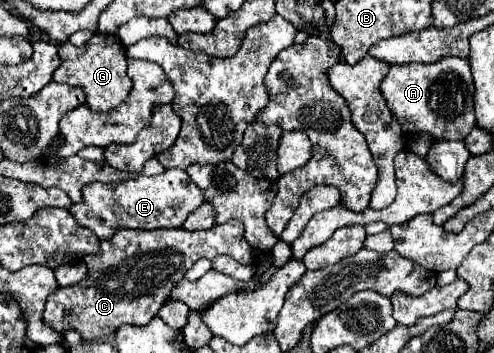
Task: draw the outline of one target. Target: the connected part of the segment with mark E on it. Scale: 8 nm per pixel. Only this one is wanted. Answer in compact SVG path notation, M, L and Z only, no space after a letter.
M167 169L163 175L119 181L119 183L89 183L82 189L83 202L73 203L70 212L83 227L93 229L99 241L111 239L115 229L173 229L181 227L191 211L203 203L201 191L181 169Z

